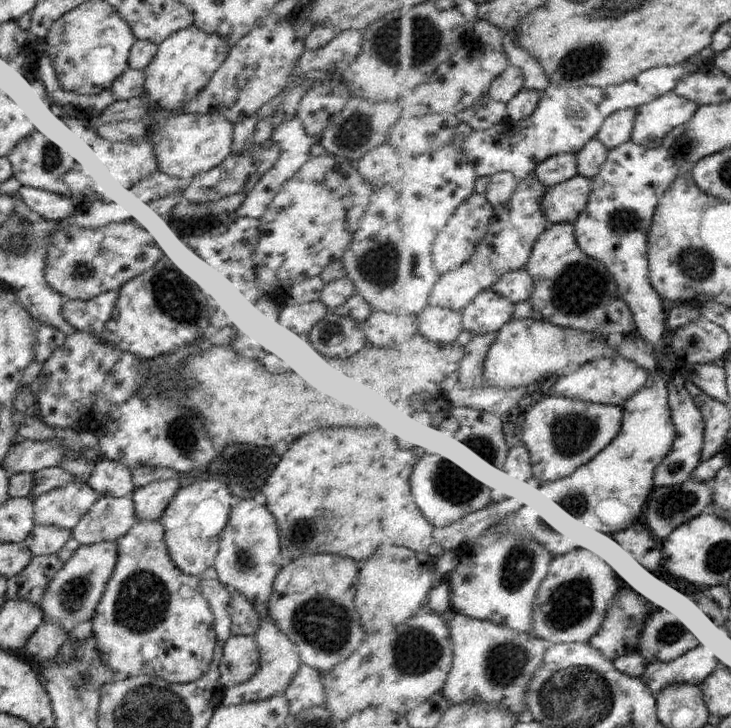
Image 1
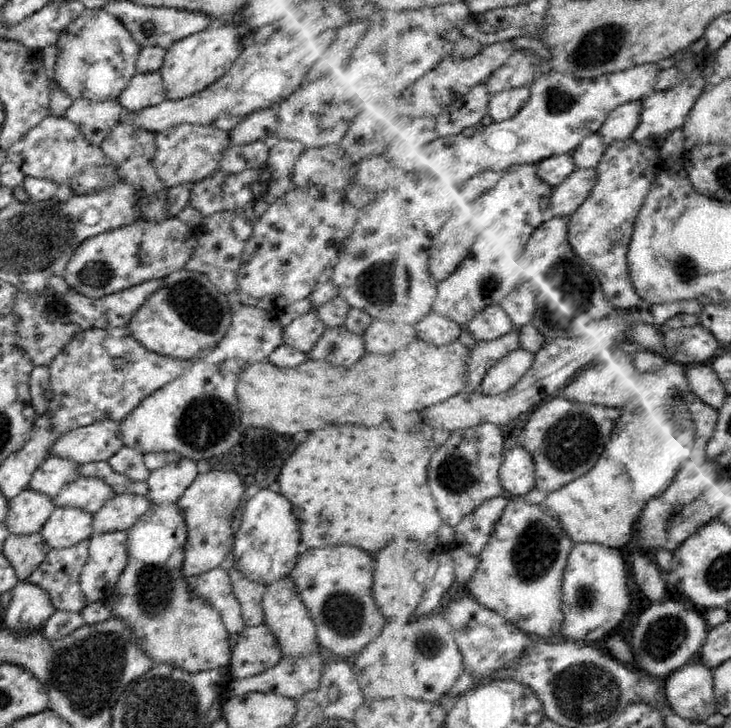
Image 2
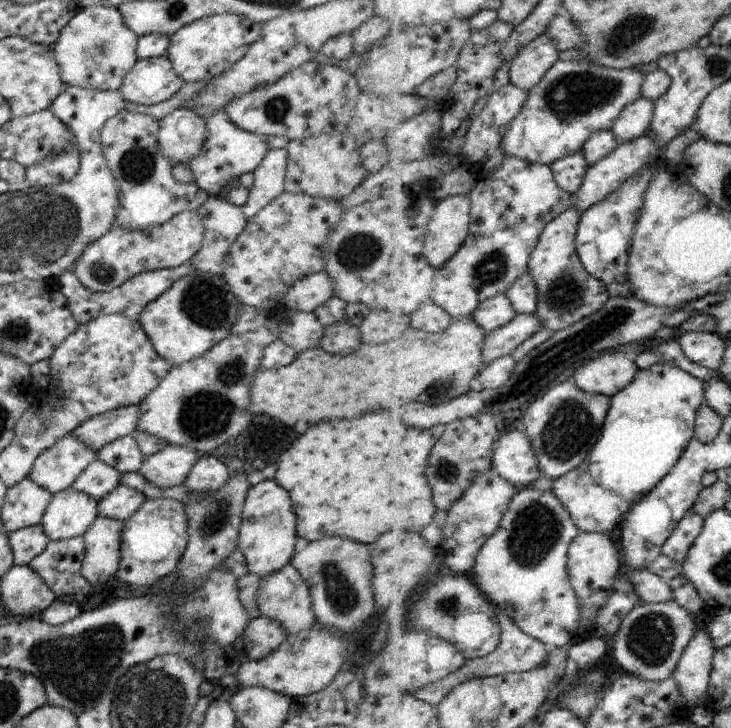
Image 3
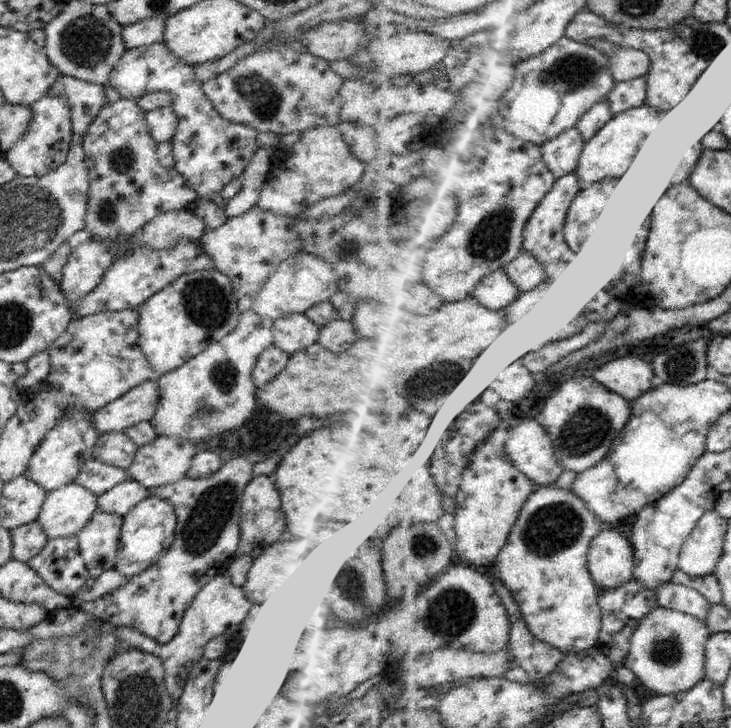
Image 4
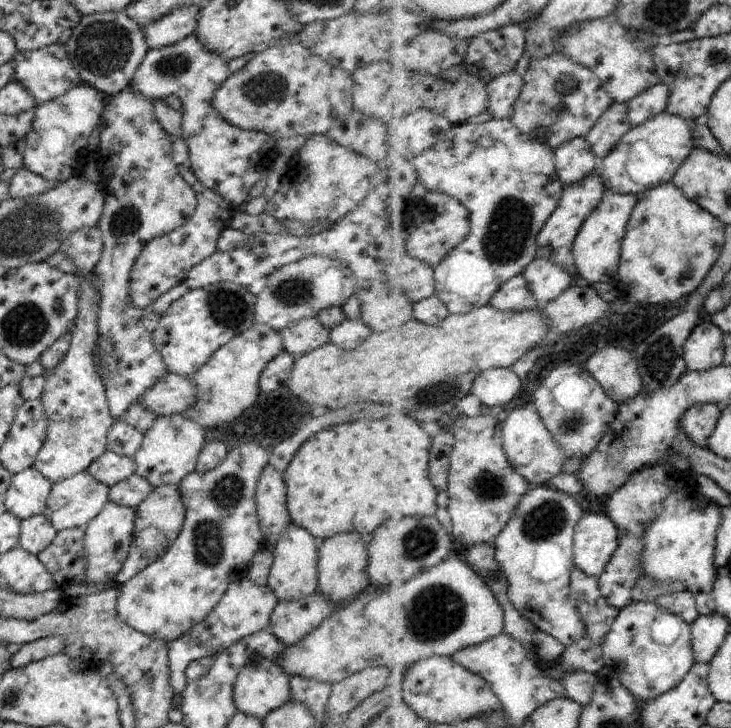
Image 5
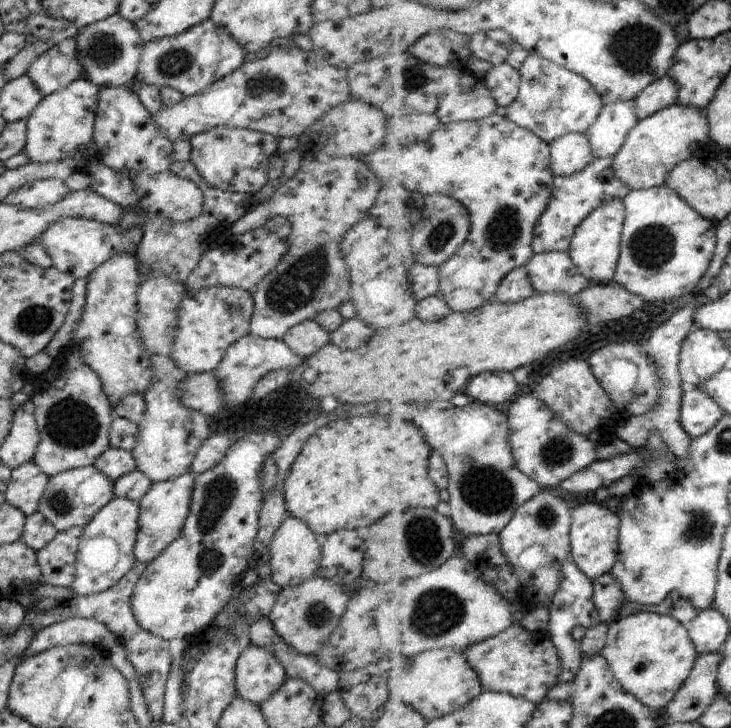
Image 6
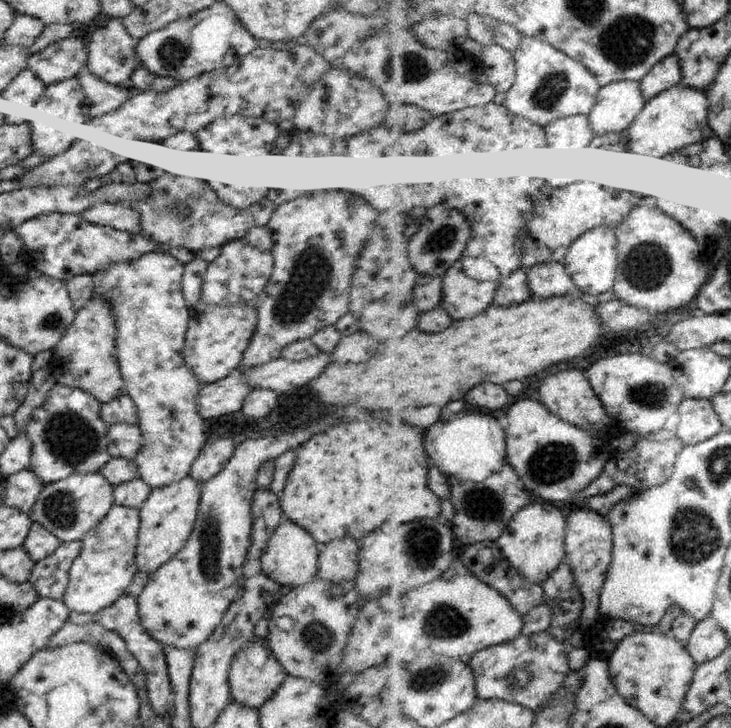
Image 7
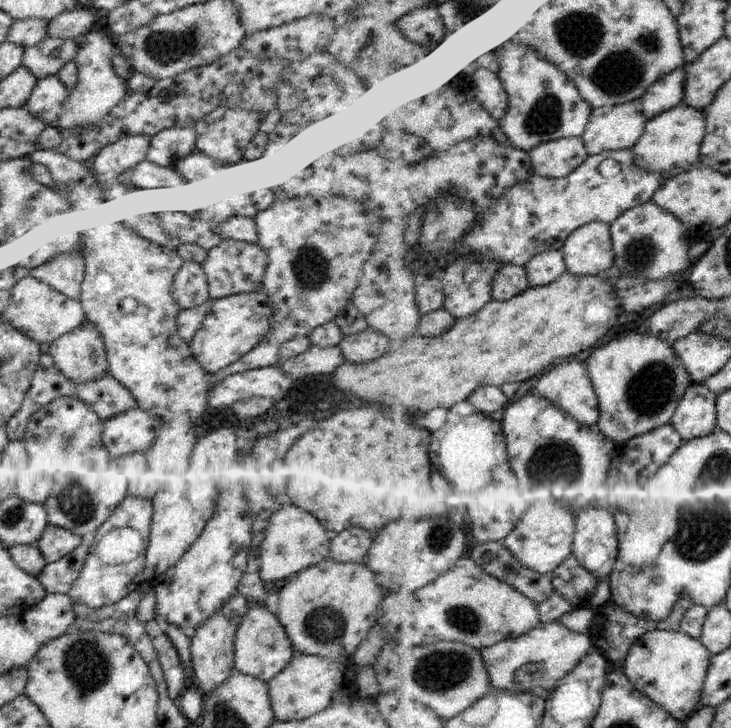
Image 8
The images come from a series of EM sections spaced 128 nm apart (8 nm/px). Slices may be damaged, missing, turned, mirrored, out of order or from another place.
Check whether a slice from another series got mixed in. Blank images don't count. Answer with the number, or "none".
none

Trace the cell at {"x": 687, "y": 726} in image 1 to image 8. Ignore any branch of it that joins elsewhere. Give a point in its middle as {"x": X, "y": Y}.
{"x": 722, "y": 626}

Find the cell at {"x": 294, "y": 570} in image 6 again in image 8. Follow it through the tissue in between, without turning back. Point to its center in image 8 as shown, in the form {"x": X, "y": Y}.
{"x": 295, "y": 541}

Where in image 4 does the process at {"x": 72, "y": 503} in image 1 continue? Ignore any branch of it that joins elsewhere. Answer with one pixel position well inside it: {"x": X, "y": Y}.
{"x": 97, "y": 477}

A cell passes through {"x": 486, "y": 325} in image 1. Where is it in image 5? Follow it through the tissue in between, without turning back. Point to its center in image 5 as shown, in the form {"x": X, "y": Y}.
{"x": 514, "y": 296}

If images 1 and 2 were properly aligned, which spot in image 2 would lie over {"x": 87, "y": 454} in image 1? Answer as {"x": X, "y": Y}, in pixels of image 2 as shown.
{"x": 100, "y": 448}

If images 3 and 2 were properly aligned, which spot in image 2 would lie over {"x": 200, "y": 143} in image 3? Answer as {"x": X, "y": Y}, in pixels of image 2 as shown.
{"x": 204, "y": 148}

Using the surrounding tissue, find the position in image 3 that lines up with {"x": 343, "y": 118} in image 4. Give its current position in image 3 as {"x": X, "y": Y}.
{"x": 356, "y": 122}

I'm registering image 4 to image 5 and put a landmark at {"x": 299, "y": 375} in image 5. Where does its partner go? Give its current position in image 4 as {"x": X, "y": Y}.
{"x": 292, "y": 376}

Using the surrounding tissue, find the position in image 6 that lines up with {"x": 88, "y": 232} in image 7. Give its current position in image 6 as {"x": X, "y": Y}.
{"x": 89, "y": 224}

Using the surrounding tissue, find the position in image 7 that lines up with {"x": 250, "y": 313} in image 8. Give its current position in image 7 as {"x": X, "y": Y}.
{"x": 248, "y": 318}

